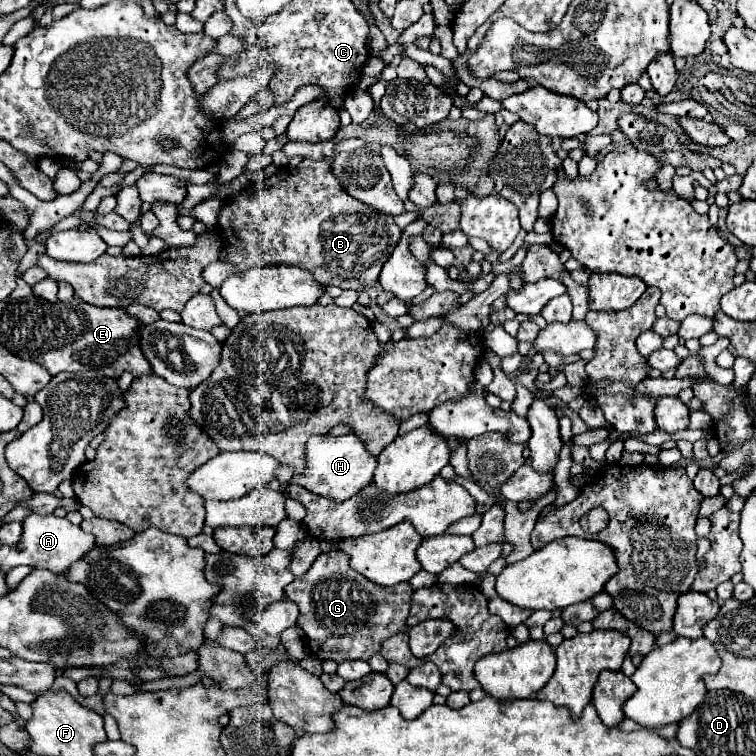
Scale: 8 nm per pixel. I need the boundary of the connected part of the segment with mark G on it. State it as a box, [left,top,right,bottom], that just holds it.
[285,551,411,663]

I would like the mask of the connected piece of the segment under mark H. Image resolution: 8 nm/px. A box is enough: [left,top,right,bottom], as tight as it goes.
[291,435,377,501]

